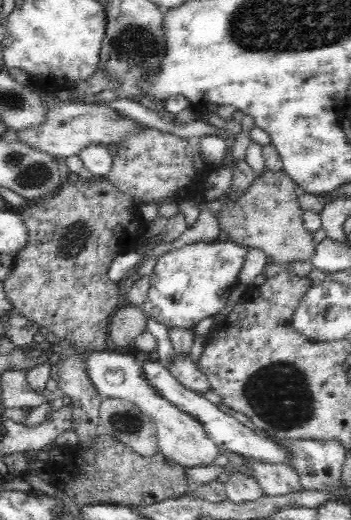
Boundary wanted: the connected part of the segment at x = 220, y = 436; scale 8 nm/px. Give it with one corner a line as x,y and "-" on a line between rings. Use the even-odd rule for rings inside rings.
139,355
137,359
139,359
138,365
140,365
143,379
154,391
154,395
161,397
161,399
164,399
167,403
176,407
181,413
198,421
220,450
228,450
241,456
251,456
261,462
281,462
288,466
284,449
281,449
276,443
264,437
259,437
258,433
245,427
239,420
231,416
231,414
221,410
219,406
209,401
207,397
203,397
202,394
183,386
183,384
169,372
169,368
163,367
159,361
153,361
153,359
145,357
145,355

